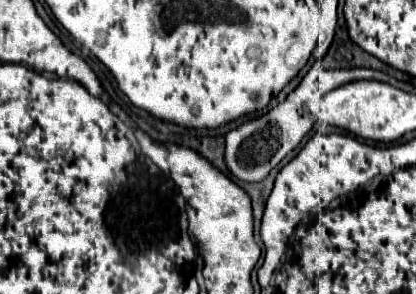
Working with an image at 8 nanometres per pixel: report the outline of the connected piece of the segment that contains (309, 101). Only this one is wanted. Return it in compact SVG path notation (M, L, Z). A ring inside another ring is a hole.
M316 61L316 65L306 73L306 77L300 81L300 85L288 95L288 99L280 105L276 105L274 109L270 109L268 113L264 113L262 117L244 123L242 127L230 131L226 135L226 149L224 149L224 161L228 171L246 183L258 183L262 179L268 177L268 173L292 151L300 145L300 141L312 131L318 115L320 115L320 101L322 97L346 83L352 81L362 81L362 79L376 79L382 83L394 83L396 81L382 73L382 71L374 71L374 69L334 69L334 71L324 71L320 69L320 61Z

